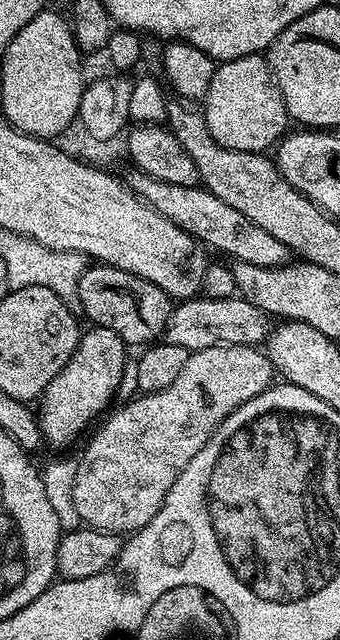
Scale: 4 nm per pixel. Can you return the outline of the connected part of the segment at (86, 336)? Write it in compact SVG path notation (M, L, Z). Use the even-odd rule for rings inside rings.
M102 325L89 327L82 332L81 341L71 359L51 379L51 383L39 398L41 435L53 445L65 445L108 401L112 402L120 385L127 346L115 331Z

